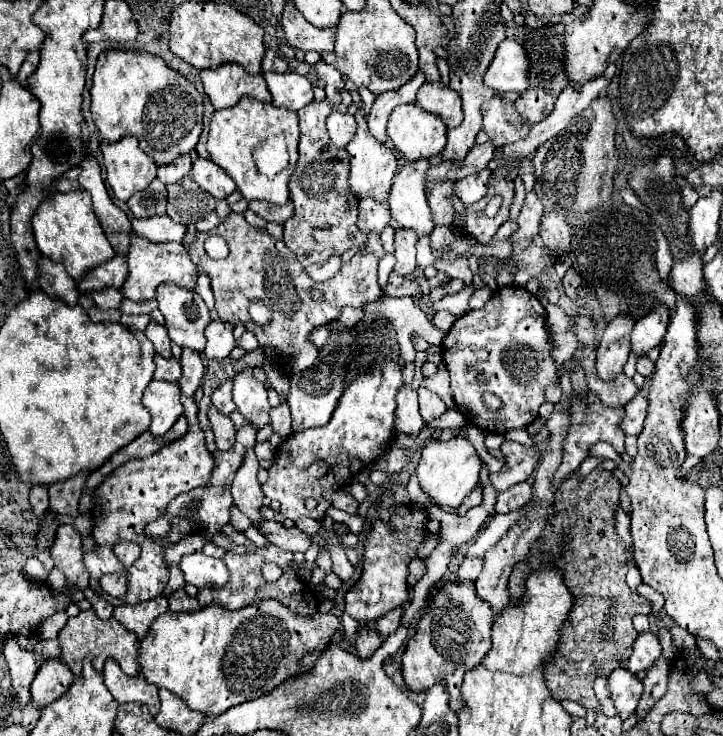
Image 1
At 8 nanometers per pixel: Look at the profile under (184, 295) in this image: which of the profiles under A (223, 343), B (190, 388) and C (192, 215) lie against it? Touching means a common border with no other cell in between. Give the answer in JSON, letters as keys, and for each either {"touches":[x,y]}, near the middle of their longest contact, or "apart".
{"A":{"touches":[205,336]},"B":{"touches":[192,349]},"C":"apart"}

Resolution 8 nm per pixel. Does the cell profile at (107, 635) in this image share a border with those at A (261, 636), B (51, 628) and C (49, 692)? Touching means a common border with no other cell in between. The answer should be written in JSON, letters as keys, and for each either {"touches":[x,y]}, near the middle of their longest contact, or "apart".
{"A":{"touches":[137,659]},"B":{"touches":[61,628]},"C":{"touches":[68,667]}}

